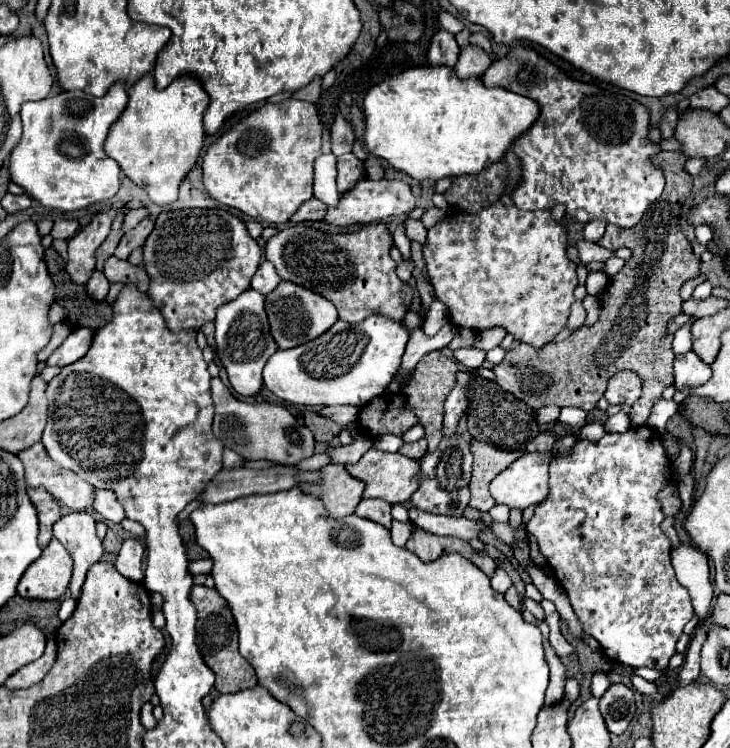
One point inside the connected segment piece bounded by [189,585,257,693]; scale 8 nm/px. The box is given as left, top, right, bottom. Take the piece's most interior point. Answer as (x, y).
(216, 633)

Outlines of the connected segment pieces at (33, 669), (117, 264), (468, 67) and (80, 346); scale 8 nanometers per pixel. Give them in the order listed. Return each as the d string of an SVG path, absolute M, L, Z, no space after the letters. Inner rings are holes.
M51 637L47 641L45 653L37 661L29 663L29 665L21 667L17 673L13 673L13 677L9 677L5 681L5 687L7 689L25 689L25 687L37 685L47 675L47 671L53 667L53 663L55 663L55 639Z
M109 257L105 261L103 273L111 283L135 283L139 291L147 291L149 287L149 277L143 267L131 265L129 261L121 261L117 257Z
M469 45L469 47L461 49L461 53L459 53L459 61L457 61L457 65L455 65L455 73L457 73L461 79L481 77L489 65L491 65L489 55L487 55L481 47Z
M79 327L75 329L59 347L57 351L51 353L51 357L45 361L45 365L55 365L55 367L65 367L65 365L71 365L75 363L77 359L81 359L89 347L91 347L91 329L85 329L85 327Z

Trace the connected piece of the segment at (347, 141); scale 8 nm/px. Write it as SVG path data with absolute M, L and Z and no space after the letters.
M337 115L333 127L331 127L331 147L333 147L333 155L343 155L349 153L355 141L355 133L351 129L351 125L343 119L343 115Z

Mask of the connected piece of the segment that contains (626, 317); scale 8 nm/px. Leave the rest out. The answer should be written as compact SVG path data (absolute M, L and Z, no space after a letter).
M663 151L655 157L657 163L661 163L663 173L665 173L665 191L663 195L647 209L643 219L633 227L633 229L621 229L617 225L607 225L605 235L601 237L599 245L607 249L617 249L617 247L627 247L631 249L631 259L625 263L625 267L611 277L609 285L603 291L603 303L601 303L601 315L593 325L583 325L579 327L571 337L559 343L549 343L543 345L541 349L533 349L533 345L523 345L517 343L511 347L505 355L505 359L493 367L495 381L501 385L501 389L511 391L517 399L525 401L533 409L541 409L547 405L557 405L557 407L577 407L583 411L591 411L599 397L605 391L607 381L617 373L617 371L635 371L639 373L642 381L642 394L630 410L629 418L634 427L645 425L645 419L649 417L649 409L655 399L661 397L661 391L665 385L673 383L673 349L671 349L671 337L667 335L667 323L681 313L681 297L679 297L679 287L687 281L699 275L699 265L701 261L693 255L693 247L685 233L681 231L681 207L685 199L691 195L693 189L693 177L685 171L685 161L687 157L683 153L671 153Z

